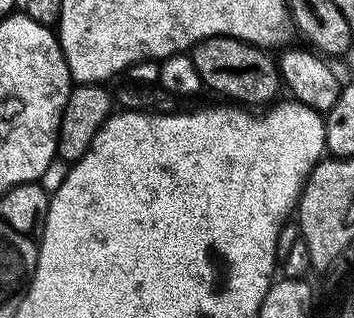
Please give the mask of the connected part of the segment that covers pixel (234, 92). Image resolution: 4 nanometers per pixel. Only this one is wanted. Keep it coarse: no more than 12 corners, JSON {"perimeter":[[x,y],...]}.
{"perimeter":[[214,35],[190,57],[205,87],[271,103],[282,79],[259,46]]}

